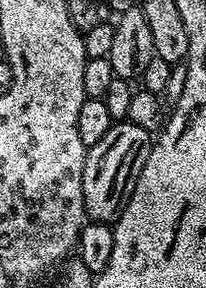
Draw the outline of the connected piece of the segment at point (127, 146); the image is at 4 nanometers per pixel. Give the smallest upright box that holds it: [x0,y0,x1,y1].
[82,119,153,223]

